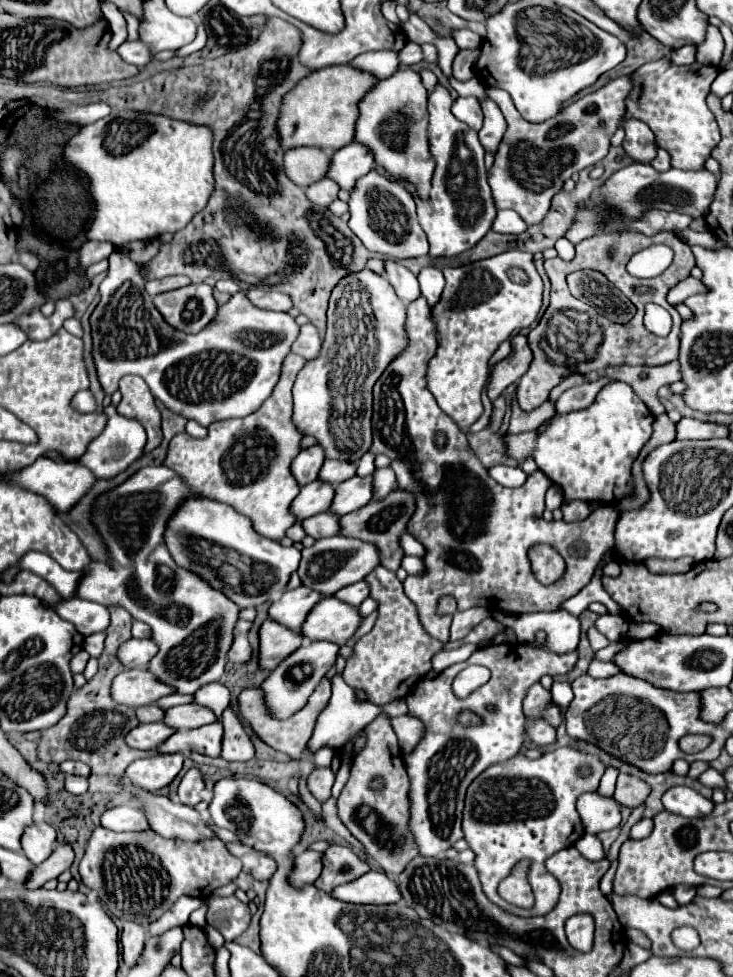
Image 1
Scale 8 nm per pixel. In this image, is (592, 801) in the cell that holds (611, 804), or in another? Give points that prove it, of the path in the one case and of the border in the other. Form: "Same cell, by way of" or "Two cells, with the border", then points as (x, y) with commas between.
Same cell, by way of (602, 804)

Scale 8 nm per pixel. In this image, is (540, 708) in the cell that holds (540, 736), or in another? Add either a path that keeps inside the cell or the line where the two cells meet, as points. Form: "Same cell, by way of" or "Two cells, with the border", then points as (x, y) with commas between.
Two cells, with the border (526, 721), (532, 721), (532, 719), (543, 719), (545, 720), (545, 722), (548, 722), (551, 726), (553, 726), (553, 728), (556, 728)

